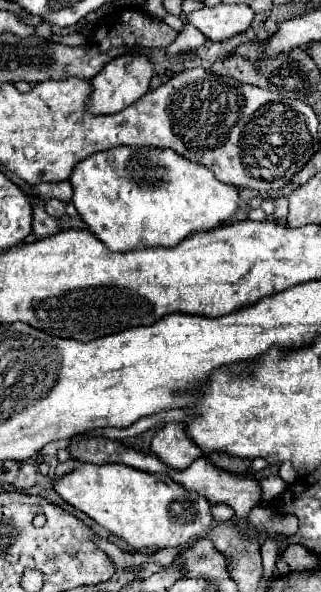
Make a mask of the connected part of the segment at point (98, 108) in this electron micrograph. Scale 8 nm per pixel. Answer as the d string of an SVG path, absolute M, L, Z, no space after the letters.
M124 54L122 58L114 58L108 62L94 78L92 78L92 92L86 102L88 114L114 114L124 110L126 106L134 104L140 96L148 92L148 84L152 78L152 64L146 54Z

